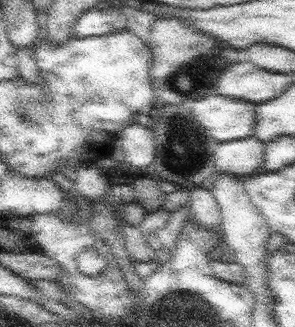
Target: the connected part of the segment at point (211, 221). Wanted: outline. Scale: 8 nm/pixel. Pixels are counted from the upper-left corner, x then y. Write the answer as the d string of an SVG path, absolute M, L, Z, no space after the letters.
M199 185L199 187L193 187L189 193L191 193L191 197L189 197L187 207L193 211L195 221L199 225L207 227L209 231L217 233L219 225L221 225L221 209L215 201L213 191Z

